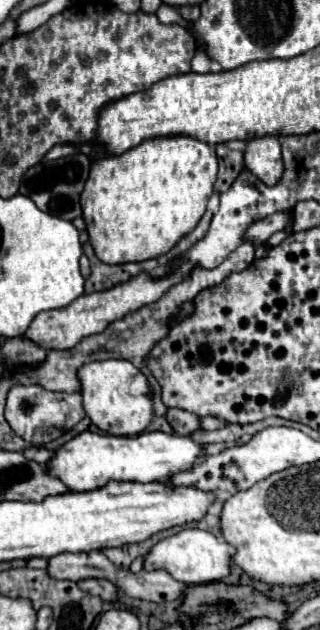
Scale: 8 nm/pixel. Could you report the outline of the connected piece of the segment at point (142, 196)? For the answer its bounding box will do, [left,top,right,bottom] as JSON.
[80,137,216,265]

